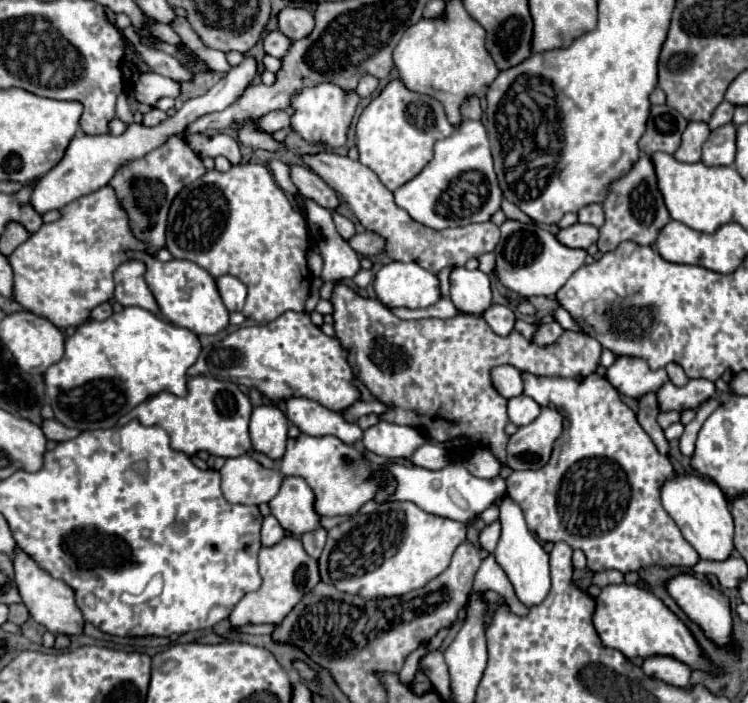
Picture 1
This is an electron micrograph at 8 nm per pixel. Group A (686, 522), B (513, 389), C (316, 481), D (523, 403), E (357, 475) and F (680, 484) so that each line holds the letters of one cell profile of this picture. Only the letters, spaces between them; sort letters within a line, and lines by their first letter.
A F
B
C E
D

